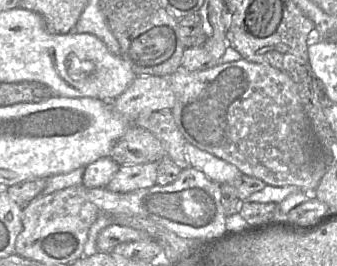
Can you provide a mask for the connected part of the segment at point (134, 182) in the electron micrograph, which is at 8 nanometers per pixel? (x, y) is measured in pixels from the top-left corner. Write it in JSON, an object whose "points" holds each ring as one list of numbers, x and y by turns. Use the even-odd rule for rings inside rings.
{"points":[[157,162,121,165,106,188,114,192,132,192,157,184]]}

